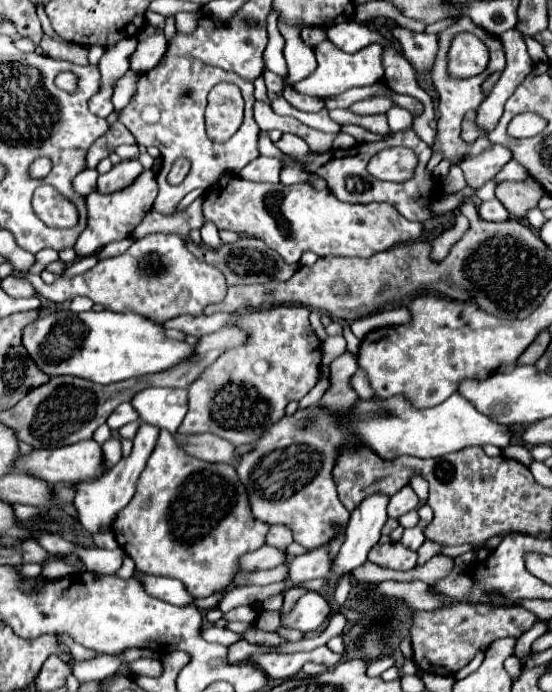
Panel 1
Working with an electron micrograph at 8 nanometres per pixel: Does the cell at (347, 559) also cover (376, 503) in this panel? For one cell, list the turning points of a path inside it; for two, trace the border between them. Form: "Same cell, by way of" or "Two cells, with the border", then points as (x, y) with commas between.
Same cell, by way of (347, 553)

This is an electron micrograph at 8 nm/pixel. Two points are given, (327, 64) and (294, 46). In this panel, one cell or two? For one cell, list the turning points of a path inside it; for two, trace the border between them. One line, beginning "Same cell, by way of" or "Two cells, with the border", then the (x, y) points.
Two cells, with the border (293, 86), (297, 82), (302, 81), (302, 79), (306, 79), (306, 77), (309, 77), (317, 69), (318, 61), (316, 59), (313, 48)

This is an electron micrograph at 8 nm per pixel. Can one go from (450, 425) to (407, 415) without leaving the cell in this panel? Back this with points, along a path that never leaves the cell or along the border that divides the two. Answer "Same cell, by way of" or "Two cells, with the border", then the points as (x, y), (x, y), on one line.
Same cell, by way of (431, 421)

